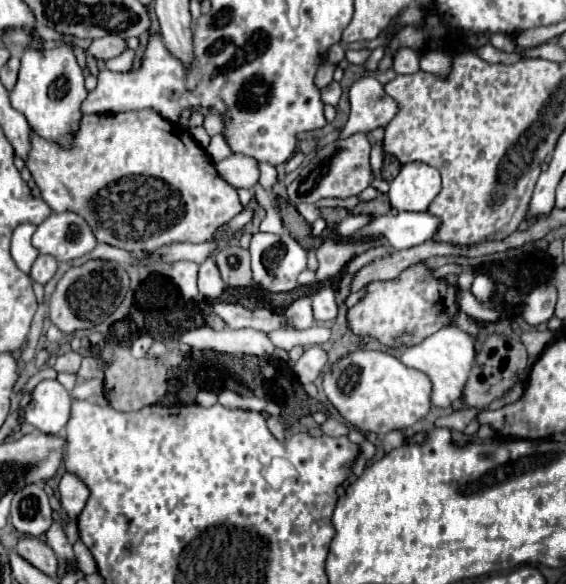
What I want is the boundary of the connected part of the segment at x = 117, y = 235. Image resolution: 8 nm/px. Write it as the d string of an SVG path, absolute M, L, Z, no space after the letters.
M133 110L133 112L117 112L117 114L89 114L83 116L83 122L79 124L79 130L73 134L73 144L69 148L57 144L57 142L49 142L45 138L41 138L39 134L31 132L31 150L27 154L25 166L29 168L35 184L41 190L41 198L51 206L53 212L75 212L79 214L93 230L97 242L101 244L109 244L115 248L123 248L129 252L143 252L143 250L155 250L161 248L165 244L175 244L175 242L191 242L191 244L199 244L205 242L213 236L213 232L229 222L233 216L237 216L243 206L239 202L237 190L233 186L229 186L215 170L211 158L207 156L207 152L193 140L193 136L177 122L167 122L161 114L155 114L155 110Z

